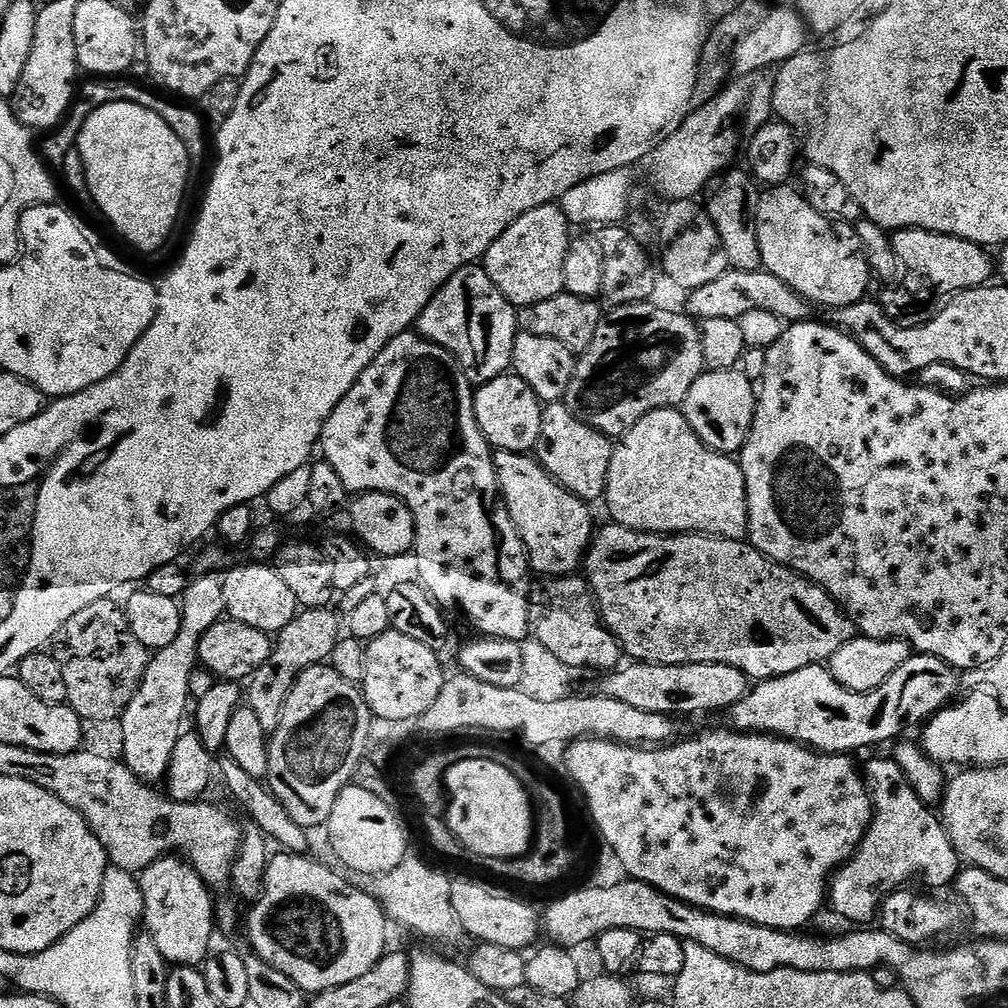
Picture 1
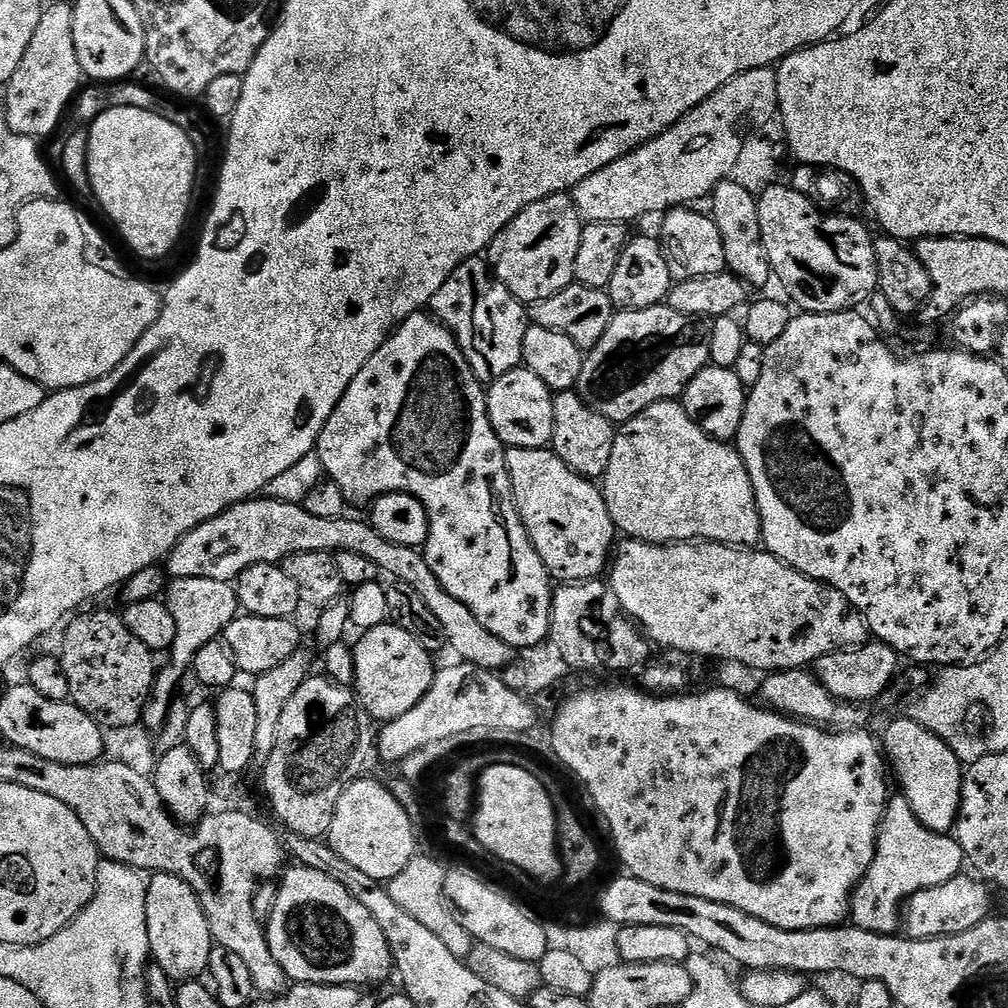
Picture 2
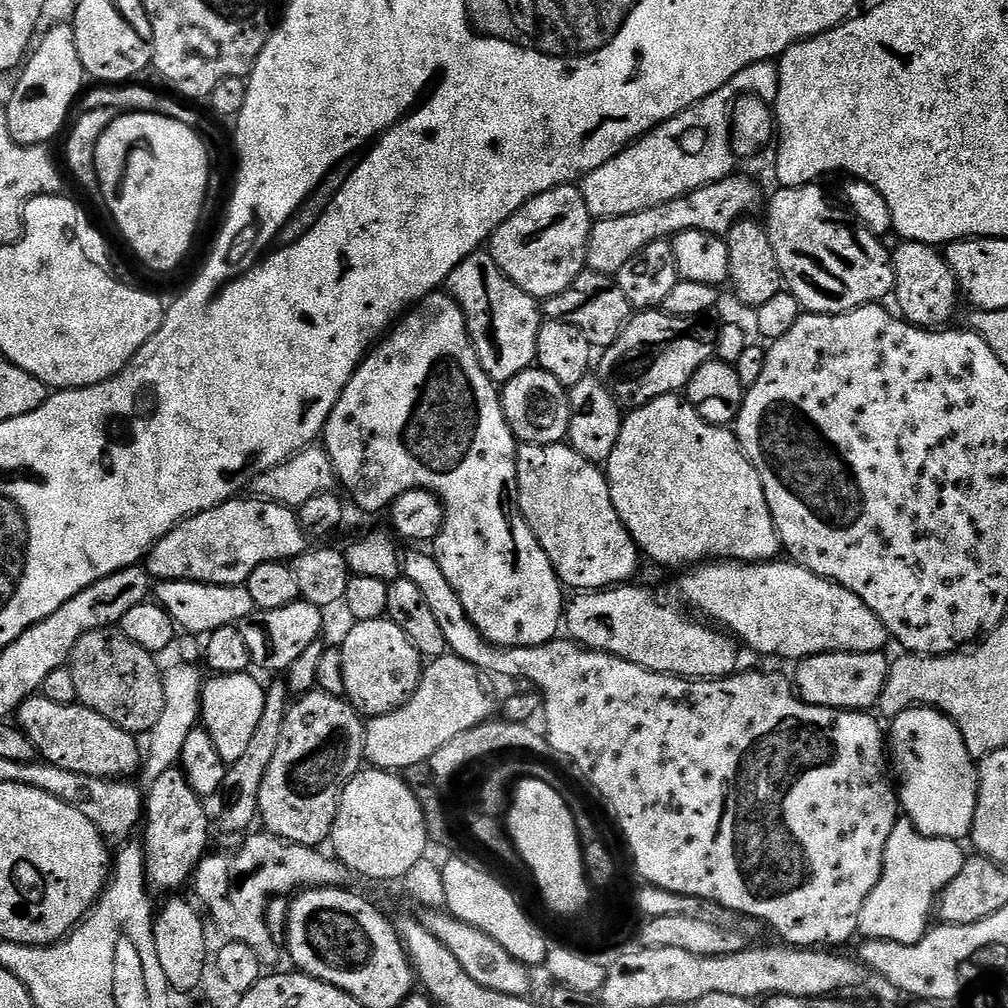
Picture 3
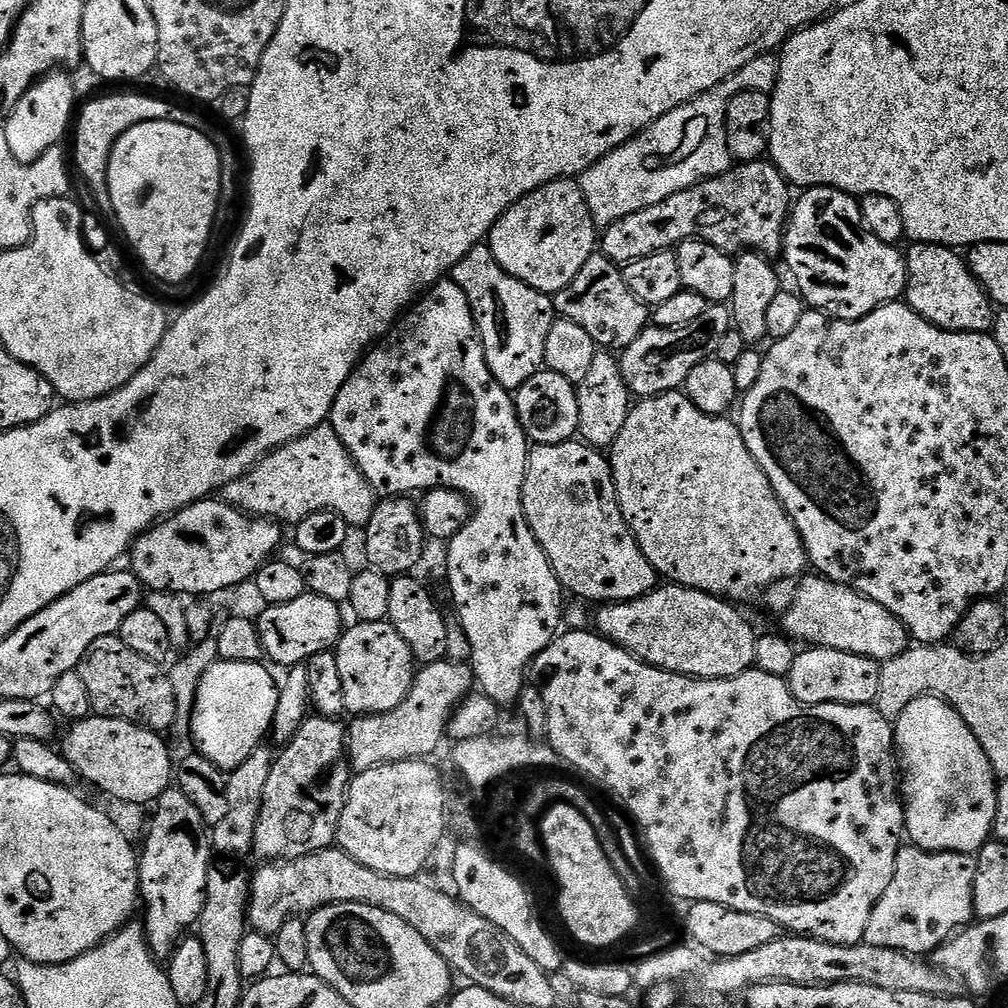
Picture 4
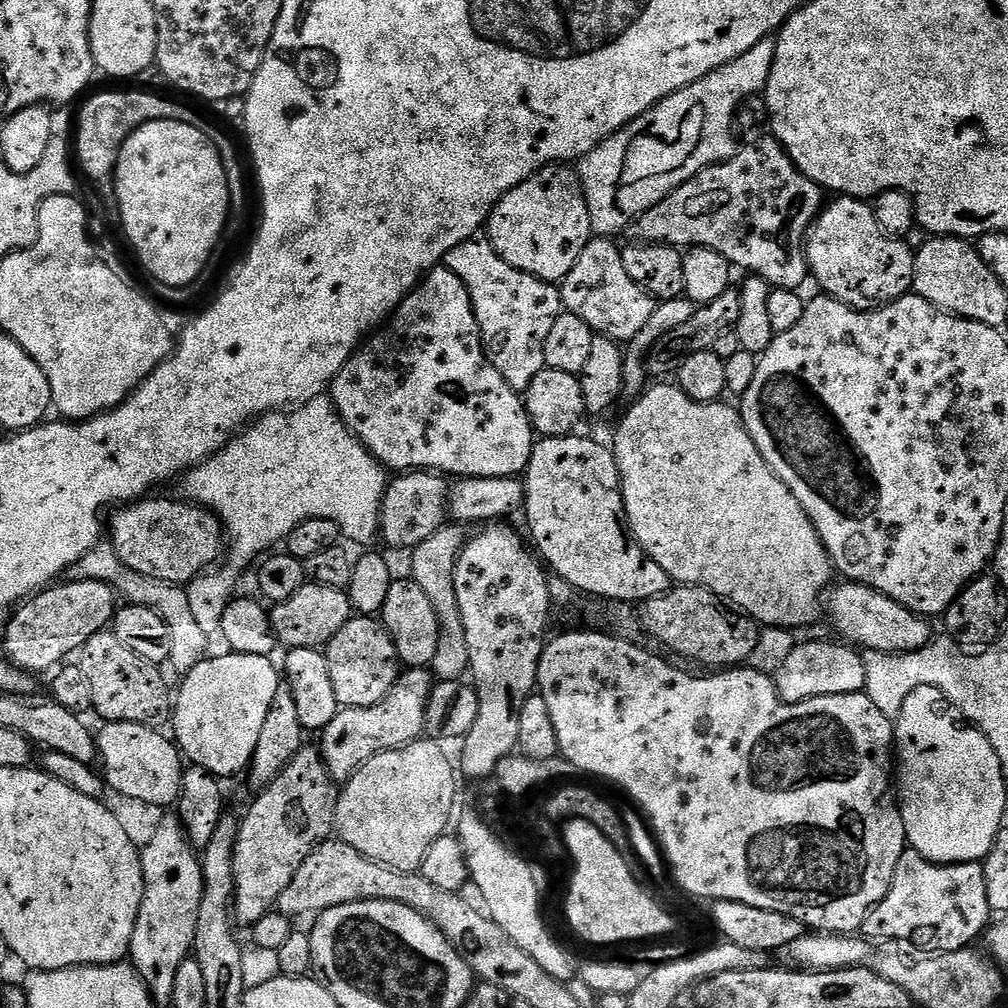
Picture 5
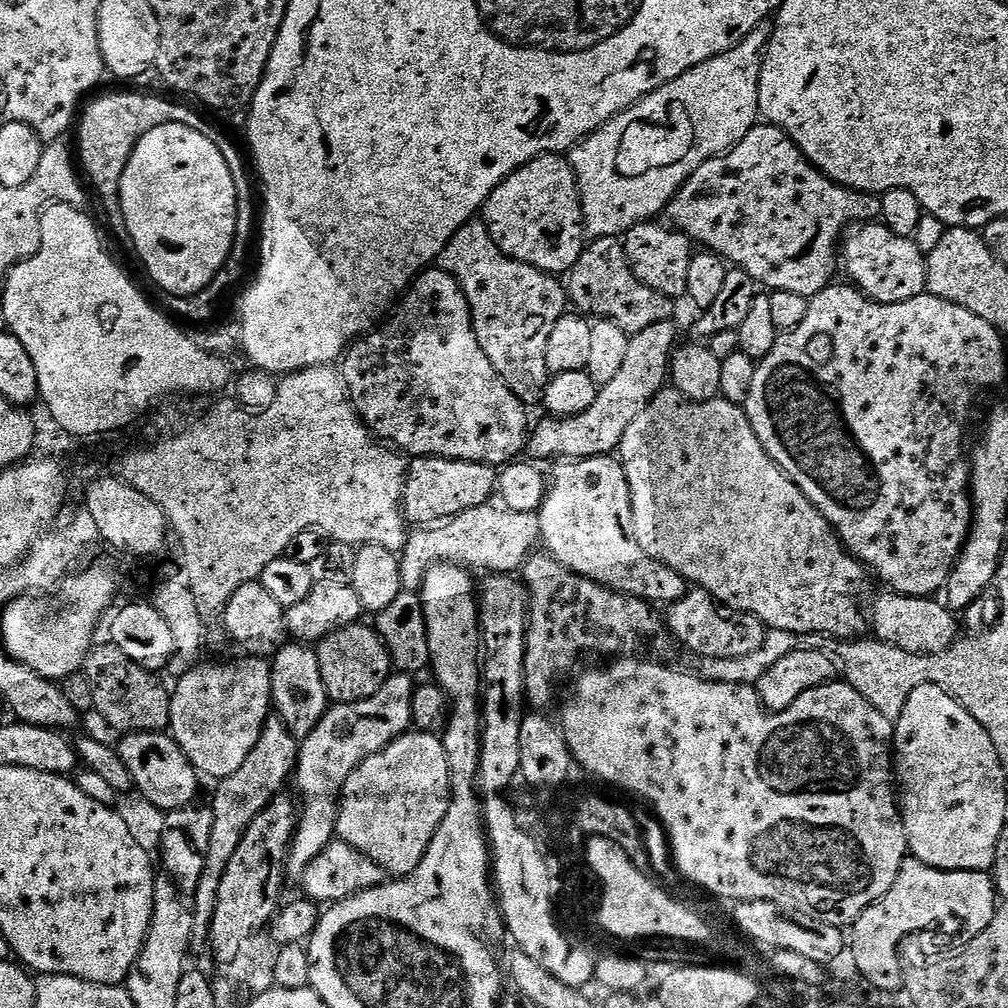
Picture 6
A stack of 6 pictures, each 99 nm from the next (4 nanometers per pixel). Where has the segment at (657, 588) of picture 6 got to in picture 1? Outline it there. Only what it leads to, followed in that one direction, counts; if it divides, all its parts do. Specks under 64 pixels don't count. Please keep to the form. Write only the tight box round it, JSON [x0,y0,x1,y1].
[494,451,594,578]

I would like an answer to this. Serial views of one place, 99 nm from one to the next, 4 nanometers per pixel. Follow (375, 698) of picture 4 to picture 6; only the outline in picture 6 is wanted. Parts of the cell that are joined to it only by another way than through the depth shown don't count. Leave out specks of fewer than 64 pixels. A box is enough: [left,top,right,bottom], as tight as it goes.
[316,622,393,704]

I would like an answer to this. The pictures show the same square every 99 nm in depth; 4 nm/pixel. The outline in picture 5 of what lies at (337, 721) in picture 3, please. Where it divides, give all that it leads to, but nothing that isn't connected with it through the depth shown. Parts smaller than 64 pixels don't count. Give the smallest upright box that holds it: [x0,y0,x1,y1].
[234,746,337,926]

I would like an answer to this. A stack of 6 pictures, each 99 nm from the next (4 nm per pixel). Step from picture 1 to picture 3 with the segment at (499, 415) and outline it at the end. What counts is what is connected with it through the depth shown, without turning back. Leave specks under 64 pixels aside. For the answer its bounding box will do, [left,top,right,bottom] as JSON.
[500,366,570,444]

